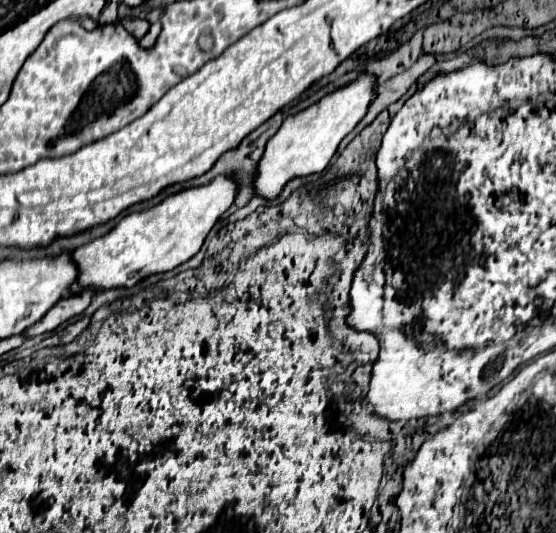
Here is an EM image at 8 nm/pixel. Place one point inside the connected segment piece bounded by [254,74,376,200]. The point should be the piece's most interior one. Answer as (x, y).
(306, 142)

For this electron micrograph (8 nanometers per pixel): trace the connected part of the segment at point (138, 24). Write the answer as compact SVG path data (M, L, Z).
M126 18L124 20L124 26L126 30L130 30L130 34L134 34L138 40L142 40L142 36L148 32L150 24L148 20L136 20L136 18Z

